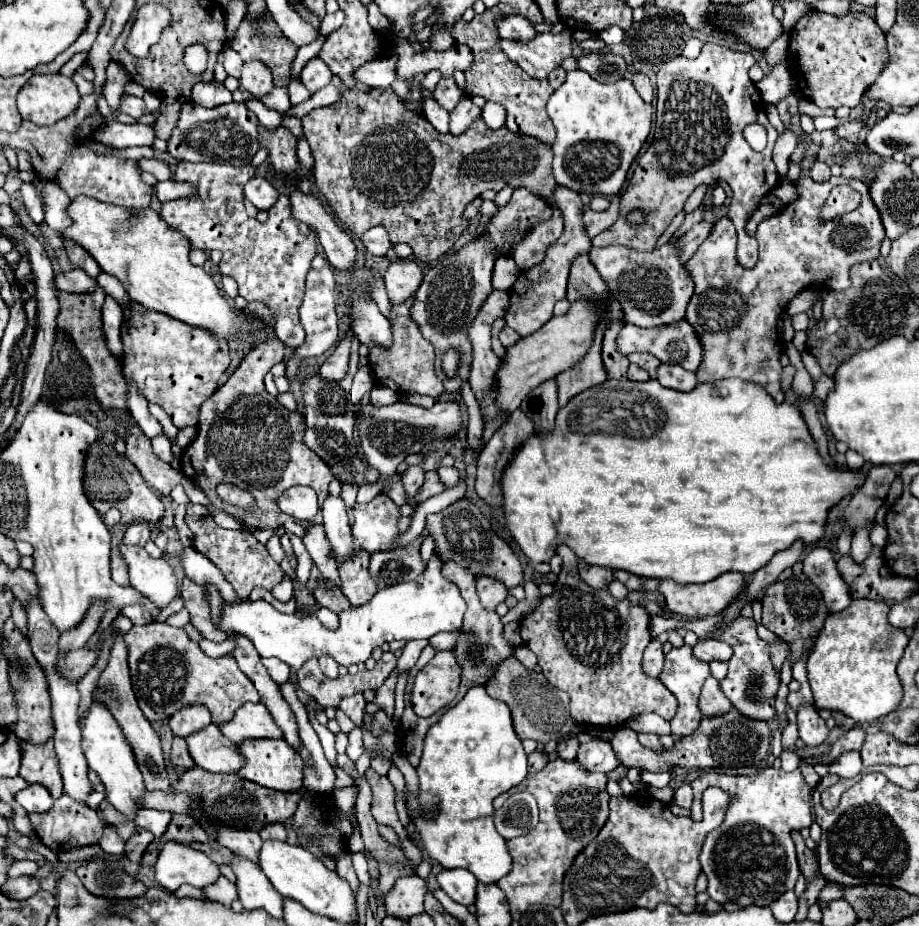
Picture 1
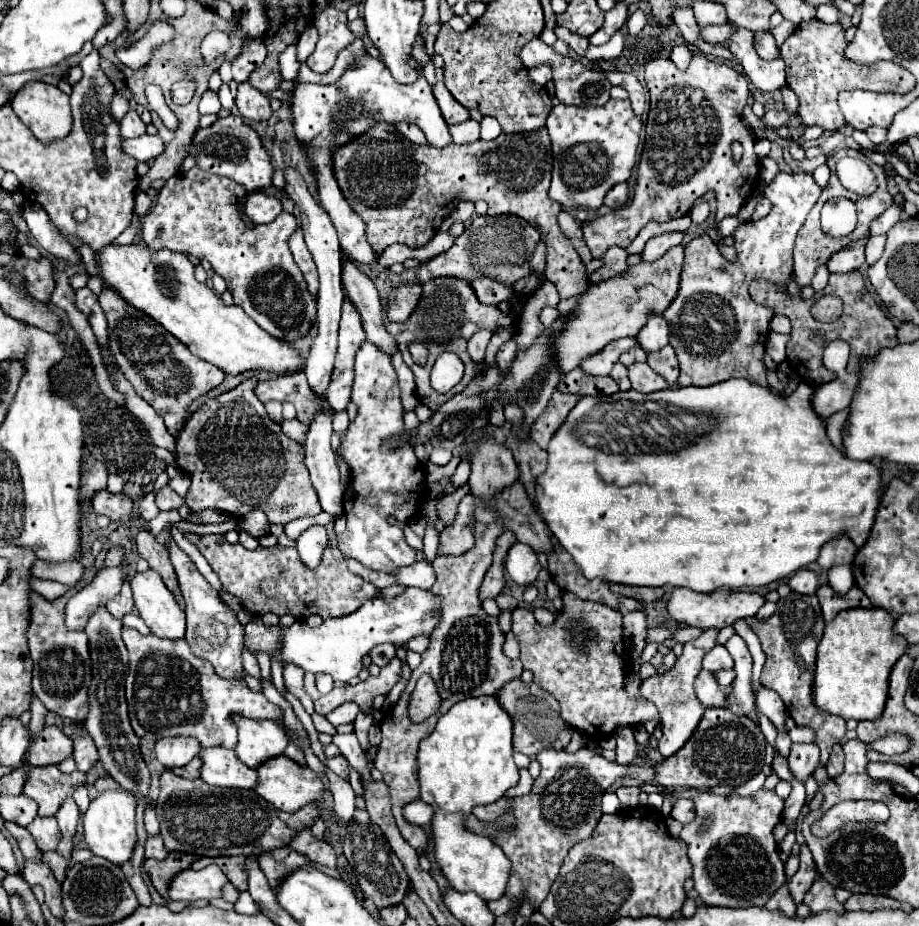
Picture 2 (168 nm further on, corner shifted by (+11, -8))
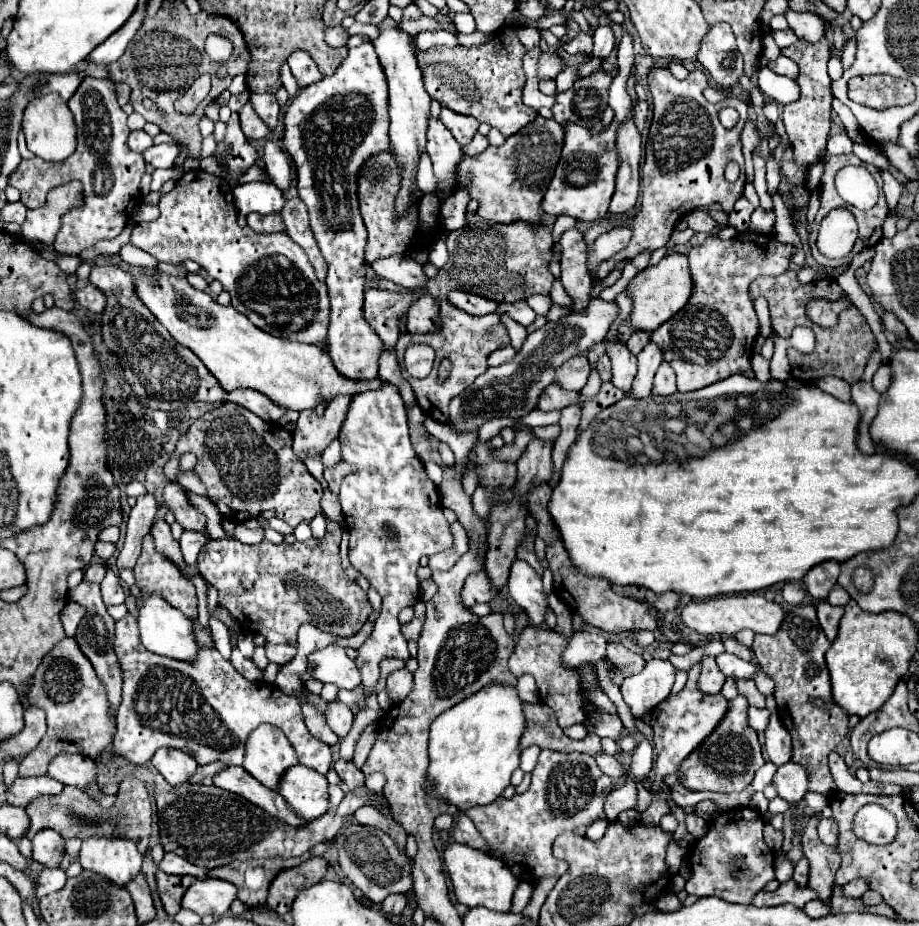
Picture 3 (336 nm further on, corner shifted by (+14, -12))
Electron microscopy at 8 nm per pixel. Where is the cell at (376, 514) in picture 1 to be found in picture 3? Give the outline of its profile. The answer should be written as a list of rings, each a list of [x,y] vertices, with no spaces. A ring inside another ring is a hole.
[[[382,382],[380,390],[368,390],[368,392],[356,394],[356,398],[350,404],[346,422],[340,428],[340,444],[342,444],[342,460],[356,466],[356,472],[344,478],[340,494],[338,494],[342,512],[344,512],[344,522],[350,534],[348,558],[350,558],[350,564],[360,574],[364,574],[370,586],[378,590],[378,594],[382,596],[382,610],[380,610],[380,616],[376,618],[374,630],[366,638],[366,642],[358,648],[358,656],[356,656],[356,666],[362,676],[364,692],[374,694],[378,672],[380,672],[378,670],[380,660],[382,658],[402,658],[402,660],[410,658],[408,644],[404,636],[400,634],[398,612],[404,606],[414,606],[418,600],[418,578],[416,578],[418,560],[422,556],[432,556],[440,550],[450,548],[452,536],[448,530],[448,522],[442,514],[438,490],[432,484],[432,480],[426,476],[426,470],[412,448],[406,408],[394,384]]]

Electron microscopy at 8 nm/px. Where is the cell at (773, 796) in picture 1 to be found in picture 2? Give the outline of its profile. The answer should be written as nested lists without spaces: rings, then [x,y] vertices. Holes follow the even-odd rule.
[[[701,790],[693,796],[697,818],[683,826],[681,830],[681,840],[687,844],[687,854],[689,862],[693,864],[693,882],[699,898],[707,906],[727,906],[727,908],[749,908],[749,906],[765,906],[765,902],[771,898],[771,894],[783,886],[785,872],[783,872],[783,862],[779,858],[777,842],[773,840],[771,830],[775,824],[781,822],[783,814],[783,800],[771,790],[757,790],[757,794],[739,798],[739,796],[715,796],[709,794],[707,790]]]

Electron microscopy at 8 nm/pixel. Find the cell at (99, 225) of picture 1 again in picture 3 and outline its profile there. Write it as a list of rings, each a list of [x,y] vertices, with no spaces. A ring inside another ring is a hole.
[[[142,270],[134,290],[142,304],[146,304],[158,322],[172,334],[172,338],[178,344],[190,348],[216,376],[226,392],[236,388],[254,388],[278,402],[278,406],[302,412],[306,408],[314,408],[318,398],[330,402],[330,398],[338,394],[360,394],[380,386],[378,378],[370,382],[342,378],[336,372],[330,356],[322,354],[320,346],[280,340],[276,336],[264,334],[232,306],[220,306],[208,292],[192,288],[186,278],[166,272]]]

